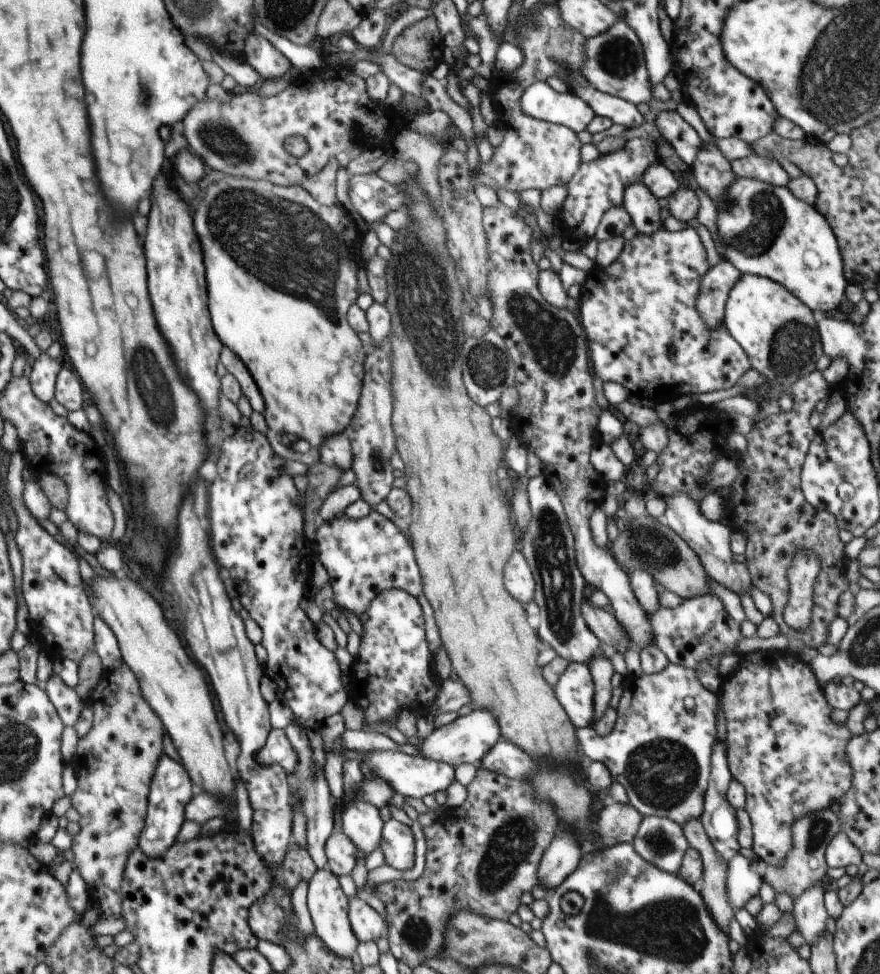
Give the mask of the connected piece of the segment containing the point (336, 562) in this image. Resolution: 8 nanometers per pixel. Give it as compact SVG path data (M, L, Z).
M373 511L366 518L350 520L345 514L330 516L324 524L317 529L316 544L318 545L318 558L328 572L329 583L334 591L334 603L346 612L356 617L370 608L370 602L380 592L399 589L420 602L423 614L427 644L430 652L435 656L442 648L440 634L434 622L432 608L424 596L420 572L414 560L414 550L406 532L395 526L392 520Z

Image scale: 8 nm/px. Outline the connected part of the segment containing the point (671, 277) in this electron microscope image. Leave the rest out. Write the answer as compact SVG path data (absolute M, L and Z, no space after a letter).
M662 228L650 236L638 233L625 242L622 253L611 266L596 264L587 273L582 294L577 300L593 374L604 383L621 384L631 395L654 406L662 402L672 403L683 395L732 388L752 364L723 323L718 328L706 328L696 310L700 280L710 268L706 250L694 228L680 232Z

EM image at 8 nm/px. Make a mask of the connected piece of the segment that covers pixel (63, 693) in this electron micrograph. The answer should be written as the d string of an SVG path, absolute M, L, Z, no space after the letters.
M56 674L48 679L45 692L56 706L61 720L65 721L66 726L74 727L74 724L81 719L82 708L84 708L78 693L74 692L72 688L68 688Z

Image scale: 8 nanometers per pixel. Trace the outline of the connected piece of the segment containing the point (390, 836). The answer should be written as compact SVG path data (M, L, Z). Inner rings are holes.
M395 819L383 824L380 848L385 864L396 870L411 870L415 862L415 839L411 828Z

